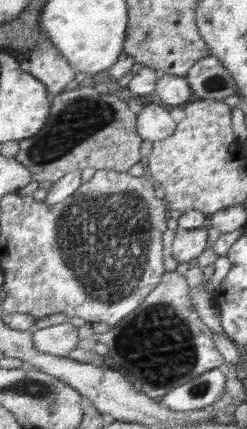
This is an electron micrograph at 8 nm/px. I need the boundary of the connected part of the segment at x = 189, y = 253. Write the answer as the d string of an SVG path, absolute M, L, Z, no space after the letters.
M207 227L194 229L177 229L169 249L173 258L181 264L197 258L207 248Z

